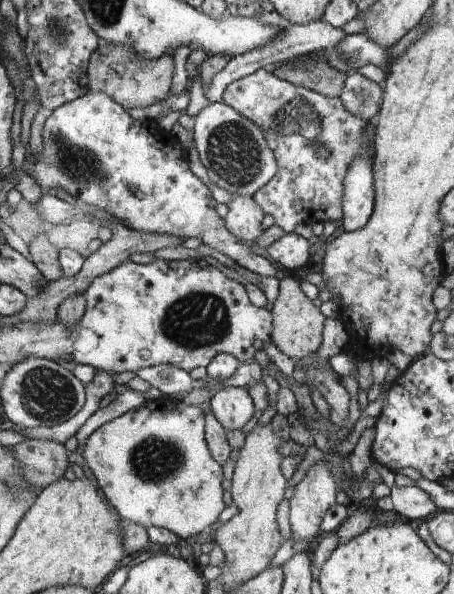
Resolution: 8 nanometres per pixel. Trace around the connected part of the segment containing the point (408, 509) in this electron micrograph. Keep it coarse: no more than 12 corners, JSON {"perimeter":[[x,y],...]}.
{"perimeter":[[418,485],[391,487],[398,519],[420,523],[436,512]]}

